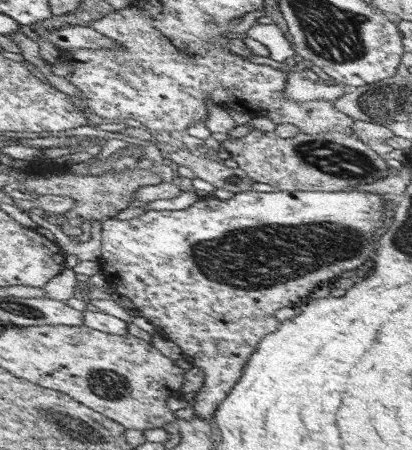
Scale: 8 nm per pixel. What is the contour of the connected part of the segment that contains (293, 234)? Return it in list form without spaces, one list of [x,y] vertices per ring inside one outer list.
[[[277,191],[268,192],[244,192],[237,193],[220,202],[212,197],[198,199],[184,210],[144,211],[142,216],[136,216],[132,220],[106,219],[94,229],[99,238],[100,262],[103,265],[101,272],[108,278],[109,285],[117,294],[125,296],[134,304],[140,316],[145,318],[160,332],[163,338],[171,340],[180,348],[184,357],[198,367],[204,374],[204,381],[193,398],[193,410],[195,416],[206,421],[212,421],[213,413],[232,385],[240,378],[248,357],[254,352],[257,342],[264,336],[274,332],[278,323],[274,319],[274,311],[284,307],[300,307],[302,303],[310,300],[311,289],[322,284],[329,284],[345,270],[354,270],[360,267],[366,259],[370,258],[375,251],[375,239],[377,231],[384,224],[384,201],[390,200],[388,195],[372,194],[372,192],[345,191]]]

